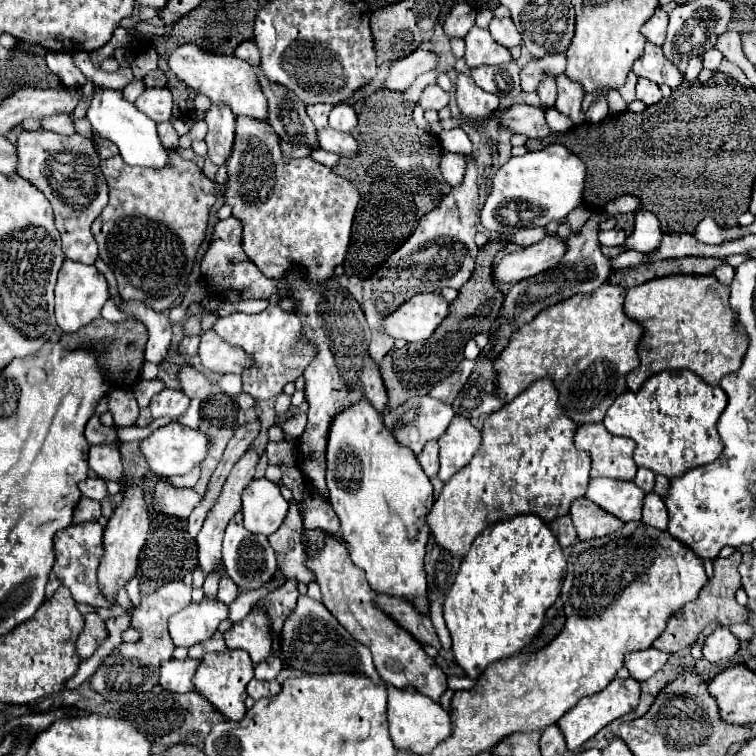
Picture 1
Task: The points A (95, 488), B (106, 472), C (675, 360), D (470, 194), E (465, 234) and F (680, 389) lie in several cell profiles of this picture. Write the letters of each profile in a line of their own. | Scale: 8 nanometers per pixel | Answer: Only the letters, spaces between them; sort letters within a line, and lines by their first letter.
A
B
C
D E
F

